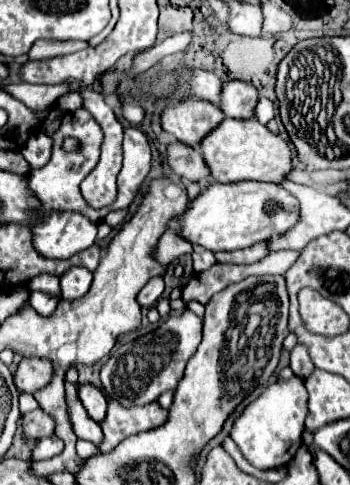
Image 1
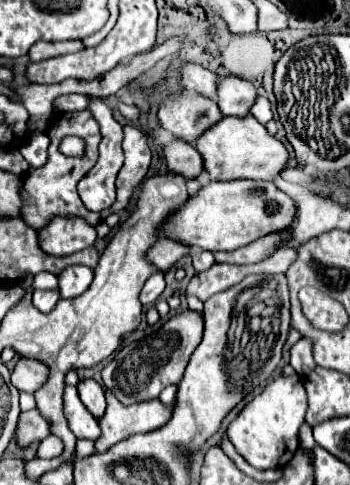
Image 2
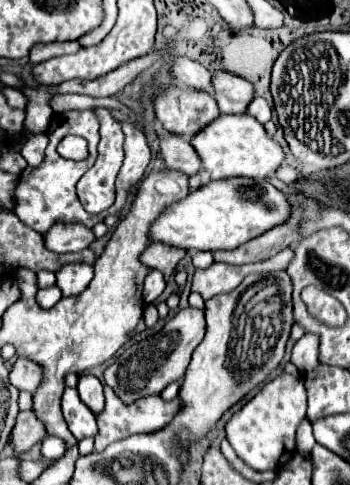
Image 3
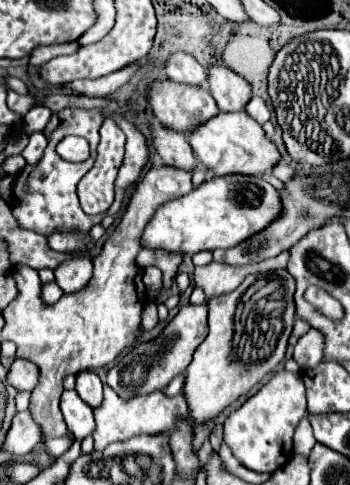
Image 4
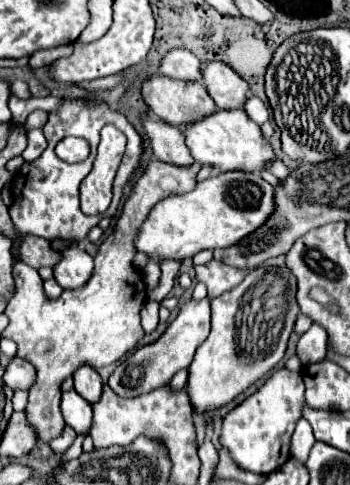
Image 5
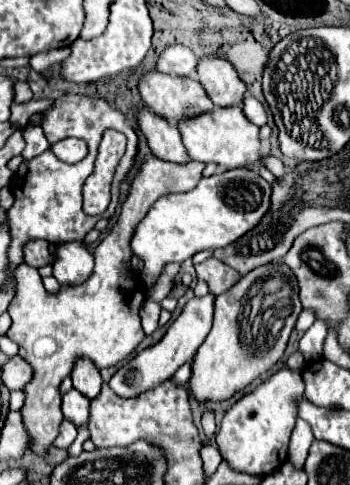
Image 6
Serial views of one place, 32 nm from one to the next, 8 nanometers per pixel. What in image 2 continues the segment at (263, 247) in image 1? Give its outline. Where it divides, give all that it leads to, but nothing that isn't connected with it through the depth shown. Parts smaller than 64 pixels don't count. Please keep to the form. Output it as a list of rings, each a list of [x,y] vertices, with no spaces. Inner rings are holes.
[[[284,228],[278,232],[272,232],[264,238],[258,238],[238,250],[232,252],[214,252],[216,262],[228,262],[228,264],[254,264],[268,256],[272,256],[282,242],[288,242],[292,238],[292,228]]]

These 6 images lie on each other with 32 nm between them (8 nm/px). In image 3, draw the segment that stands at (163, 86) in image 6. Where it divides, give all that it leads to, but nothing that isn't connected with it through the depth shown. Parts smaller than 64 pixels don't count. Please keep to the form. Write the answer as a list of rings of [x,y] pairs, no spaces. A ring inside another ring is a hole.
[[[166,86],[154,98],[154,112],[164,130],[192,138],[204,124],[220,116],[216,100],[188,86]]]

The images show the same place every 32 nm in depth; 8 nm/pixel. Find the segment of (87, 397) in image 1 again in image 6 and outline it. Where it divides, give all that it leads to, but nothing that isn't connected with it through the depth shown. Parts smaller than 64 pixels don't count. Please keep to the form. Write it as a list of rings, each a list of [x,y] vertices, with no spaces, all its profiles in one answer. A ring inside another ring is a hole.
[[[76,358],[70,378],[74,382],[74,388],[84,392],[84,396],[88,396],[90,400],[98,396],[102,386],[102,376],[90,358]]]

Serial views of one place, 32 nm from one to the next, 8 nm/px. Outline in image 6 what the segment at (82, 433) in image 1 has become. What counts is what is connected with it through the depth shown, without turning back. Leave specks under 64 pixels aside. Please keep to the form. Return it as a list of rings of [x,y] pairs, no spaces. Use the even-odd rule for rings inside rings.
[[[72,388],[62,396],[62,412],[76,426],[88,424],[88,406],[90,406],[90,400],[76,388]]]

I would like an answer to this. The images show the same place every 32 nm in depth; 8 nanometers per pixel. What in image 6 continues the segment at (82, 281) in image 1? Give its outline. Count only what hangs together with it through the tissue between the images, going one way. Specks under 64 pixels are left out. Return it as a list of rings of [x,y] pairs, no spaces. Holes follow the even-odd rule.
[[[80,240],[60,242],[54,250],[54,278],[60,284],[80,284],[92,274],[94,258]]]

